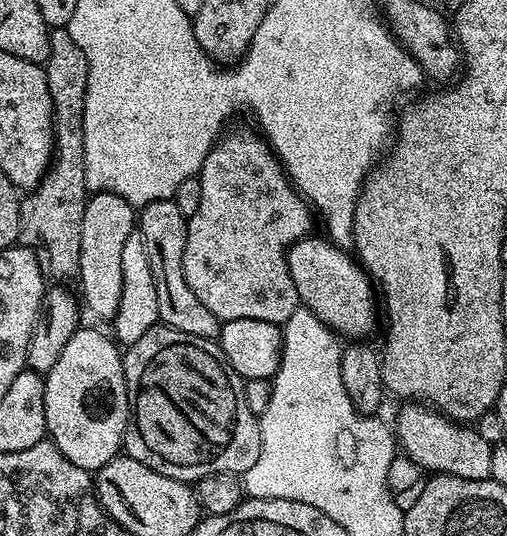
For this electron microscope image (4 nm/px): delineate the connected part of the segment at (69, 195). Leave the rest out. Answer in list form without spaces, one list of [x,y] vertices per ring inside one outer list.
[[[67,28],[52,29],[51,32],[49,32],[49,35],[48,35],[48,46],[50,47],[50,55],[48,56],[47,61],[44,62],[42,68],[44,70],[44,74],[46,75],[46,83],[50,87],[50,99],[52,100],[52,127],[53,127],[53,130],[54,130],[54,156],[53,156],[53,159],[52,159],[52,164],[51,164],[48,172],[44,174],[43,179],[41,181],[39,181],[38,184],[36,184],[35,189],[31,190],[31,192],[29,192],[27,194],[27,196],[25,196],[23,198],[23,200],[21,200],[21,203],[20,203],[20,236],[19,236],[19,240],[21,242],[23,242],[23,244],[25,246],[27,246],[27,248],[35,249],[35,250],[39,251],[41,254],[43,254],[43,256],[46,258],[47,268],[50,270],[50,273],[51,273],[50,268],[52,268],[52,273],[53,273],[54,276],[56,276],[56,279],[64,279],[64,278],[60,278],[60,277],[75,278],[77,276],[77,274],[79,274],[79,271],[80,271],[80,252],[82,251],[82,215],[84,214],[84,202],[87,201],[89,196],[90,196],[88,188],[86,187],[86,175],[84,174],[84,172],[86,171],[86,159],[84,158],[84,112],[86,111],[86,79],[88,78],[88,64],[86,63],[86,55],[82,55],[82,47],[78,47],[78,43],[74,43],[74,39],[70,39],[70,35],[68,34]]]

